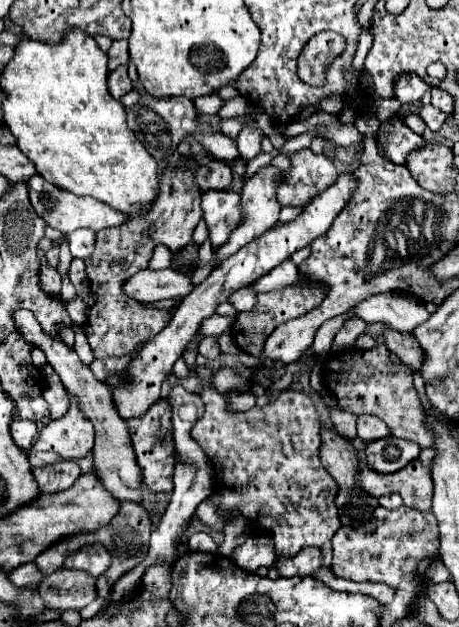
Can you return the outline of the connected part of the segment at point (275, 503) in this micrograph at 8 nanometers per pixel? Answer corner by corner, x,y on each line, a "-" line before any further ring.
204,389
200,395
206,411
196,421
192,429
192,437
202,445
204,453
214,465
218,475
218,489
214,495
202,505
196,507
196,517
216,533
224,531
226,521
236,519
234,511
240,511
244,519
248,519
254,535
270,535
274,541
276,557
296,557
304,547
322,547
336,533
338,509
336,509
336,493
338,485
330,477
330,473
320,463
320,445
322,445
322,421
318,419
318,411
312,405
312,399
300,391
284,391
278,395
274,403
264,407
254,407
244,413
230,413
224,405
224,397
214,389

